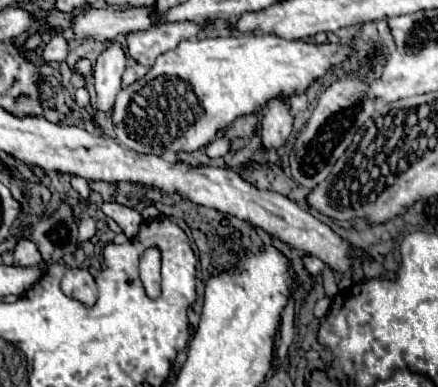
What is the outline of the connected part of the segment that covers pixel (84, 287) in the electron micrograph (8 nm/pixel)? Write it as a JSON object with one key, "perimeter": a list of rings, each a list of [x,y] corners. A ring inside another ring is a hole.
{"perimeter":[[[68,268],[62,278],[62,292],[84,306],[94,306],[98,298],[98,288],[92,274],[84,268]]]}

